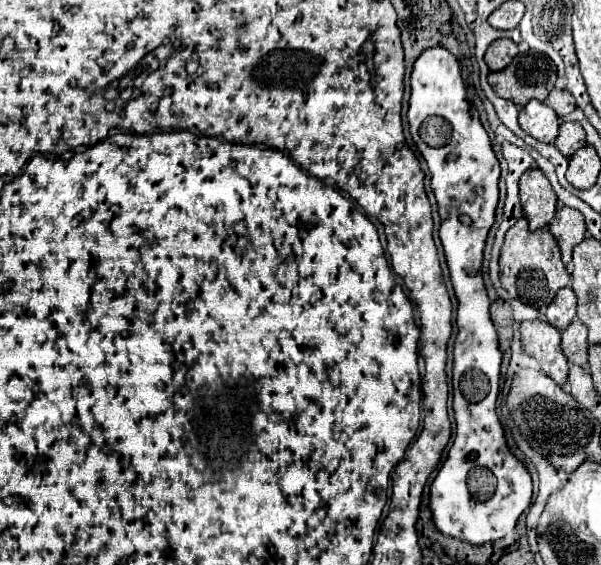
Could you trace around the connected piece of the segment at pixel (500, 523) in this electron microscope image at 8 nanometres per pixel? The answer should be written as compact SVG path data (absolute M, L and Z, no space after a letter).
M441 46L427 48L415 60L407 118L413 142L433 176L431 188L441 216L439 238L459 300L459 332L453 348L453 412L457 426L447 460L431 484L429 510L441 534L481 546L513 532L517 518L531 504L533 490L531 476L509 452L503 426L495 414L501 352L489 318L483 278L473 278L481 268L487 232L495 220L501 168L477 110L467 102L460 64L449 50Z

